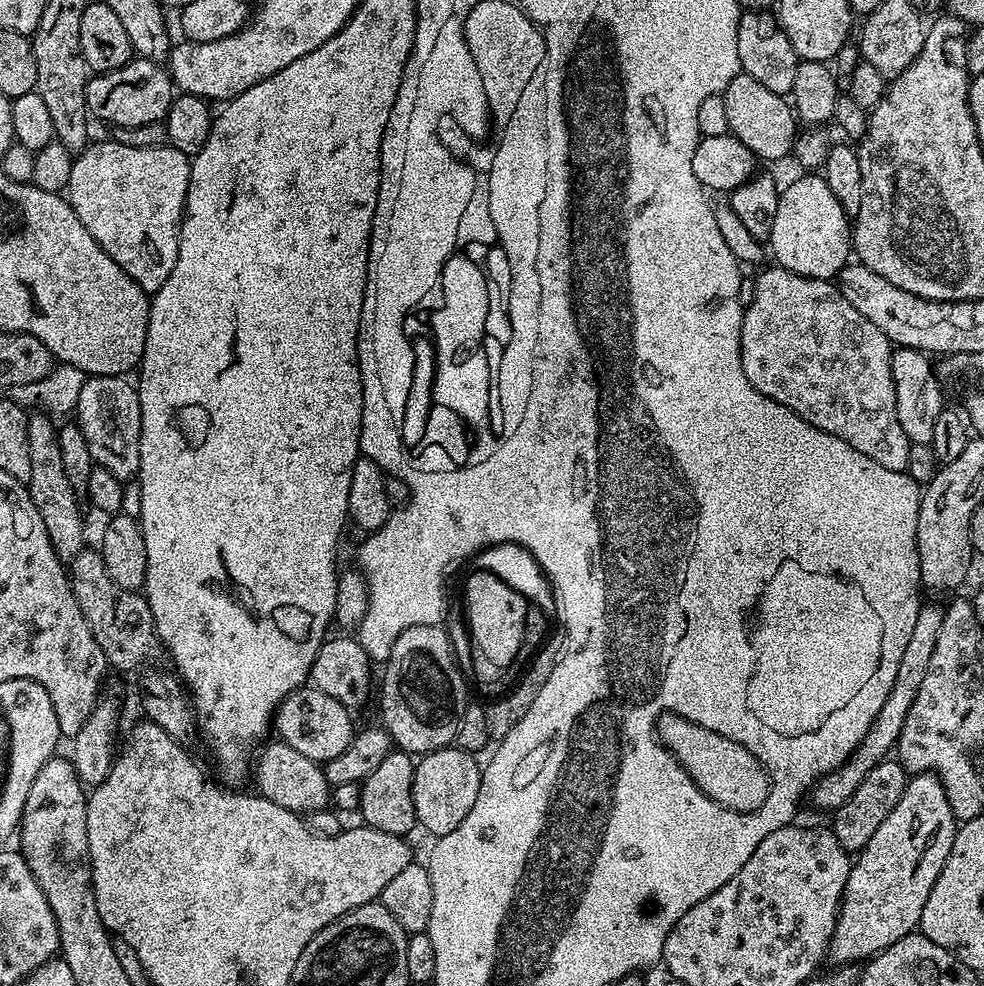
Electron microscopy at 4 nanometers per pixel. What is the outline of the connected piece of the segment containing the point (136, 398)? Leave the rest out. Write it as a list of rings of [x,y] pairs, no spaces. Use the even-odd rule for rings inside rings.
[[[88,376],[74,409],[74,422],[86,438],[93,461],[110,470],[114,478],[128,482],[140,471],[140,393],[124,376]]]

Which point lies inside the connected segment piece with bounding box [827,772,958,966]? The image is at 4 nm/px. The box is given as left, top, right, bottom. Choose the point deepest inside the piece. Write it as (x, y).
(892, 876)

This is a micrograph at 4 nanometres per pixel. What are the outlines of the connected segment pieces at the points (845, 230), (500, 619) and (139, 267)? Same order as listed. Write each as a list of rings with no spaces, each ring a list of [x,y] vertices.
[[[800,174],[793,184],[784,184],[778,198],[774,230],[770,230],[770,256],[777,265],[815,280],[832,280],[850,263],[853,255],[852,224],[842,202],[834,198],[823,175]]]
[[[473,570],[464,580],[464,608],[468,635],[472,641],[471,675],[484,684],[492,684],[508,667],[516,664],[516,655],[523,642],[523,627],[529,602],[491,572]]]
[[[111,138],[101,144],[89,143],[83,152],[72,161],[70,182],[66,189],[66,199],[72,205],[74,214],[90,230],[94,242],[138,282],[143,292],[154,294],[166,282],[170,270],[178,262],[180,245],[180,221],[184,218],[184,203],[190,186],[192,161],[186,154],[171,146],[163,148],[135,148],[122,146]]]

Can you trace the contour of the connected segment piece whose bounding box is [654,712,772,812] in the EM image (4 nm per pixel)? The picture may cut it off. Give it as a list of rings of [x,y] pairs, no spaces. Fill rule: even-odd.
[[[664,712],[654,725],[656,739],[684,767],[684,775],[689,776],[702,790],[702,794],[717,809],[725,812],[757,812],[766,802],[770,794],[770,778],[768,770],[738,742],[718,734],[714,730],[706,730],[706,726],[698,726],[685,716],[676,712]]]

